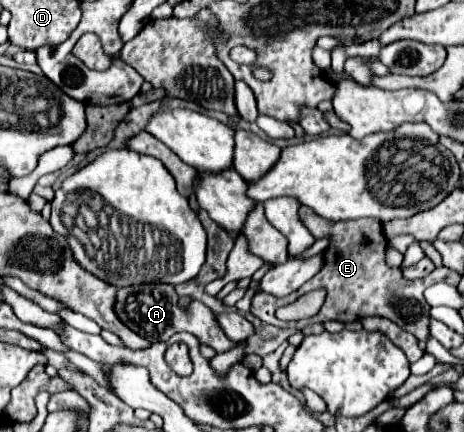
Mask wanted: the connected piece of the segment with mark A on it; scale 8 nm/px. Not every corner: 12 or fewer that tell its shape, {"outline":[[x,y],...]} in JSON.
{"outline":[[166,283],[118,289],[114,309],[150,343],[188,331],[216,353],[226,339],[202,301],[182,311]]}

